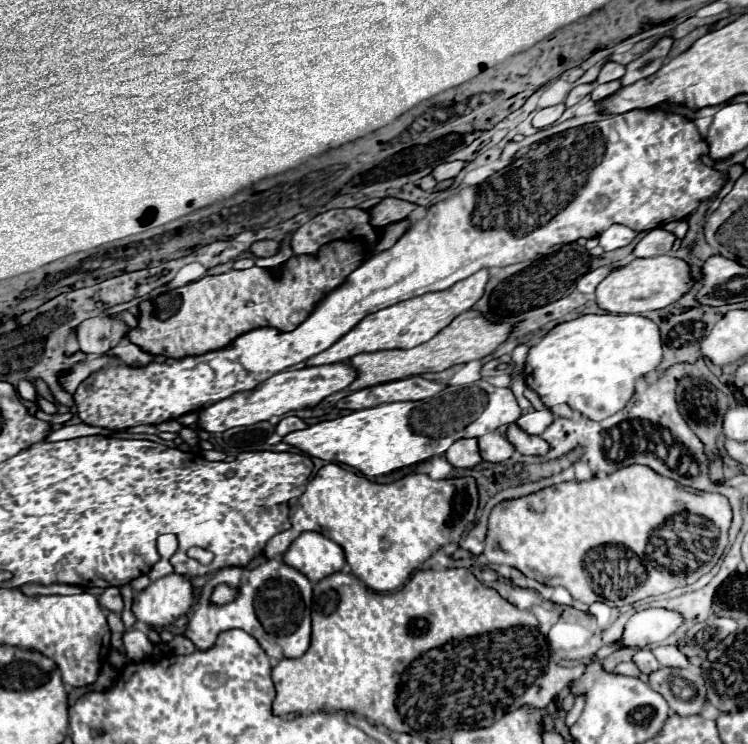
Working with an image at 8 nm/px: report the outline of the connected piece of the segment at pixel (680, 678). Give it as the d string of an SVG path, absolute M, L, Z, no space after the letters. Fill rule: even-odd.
M658 669L650 675L650 687L660 693L678 715L700 715L706 697L706 683L696 669Z

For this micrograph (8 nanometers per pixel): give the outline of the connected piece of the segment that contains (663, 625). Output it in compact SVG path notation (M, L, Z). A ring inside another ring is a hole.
M644 609L630 617L622 643L626 647L646 647L666 641L680 625L684 617L670 609Z

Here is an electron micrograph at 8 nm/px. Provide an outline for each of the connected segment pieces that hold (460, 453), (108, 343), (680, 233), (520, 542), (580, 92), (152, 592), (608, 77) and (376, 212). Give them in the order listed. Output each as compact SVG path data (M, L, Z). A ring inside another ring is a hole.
M460 439L456 441L448 453L446 459L456 467L456 469L472 469L478 463L482 463L480 451L478 451L478 441L476 439Z
M98 315L86 319L76 329L76 339L80 351L86 355L104 355L112 347L120 343L120 339L128 333L128 325L112 319L108 315Z
M680 220L666 223L666 225L663 225L663 228L674 233L679 239L684 239L689 225L687 221Z
M630 465L602 479L594 477L582 483L568 481L520 499L498 503L488 519L485 549L510 553L508 566L516 567L538 583L564 587L580 603L592 605L602 601L606 605L624 607L650 595L672 591L678 585L690 585L706 575L728 545L730 523L732 509L724 495L690 493L676 481L662 477L644 465Z
M576 85L576 87L570 91L568 99L566 99L566 107L576 105L576 103L578 103L582 97L590 95L590 93L592 93L592 89L594 89L594 85Z
M170 573L152 581L144 591L134 595L132 611L138 621L162 631L174 619L182 617L192 605L192 585L186 577Z
M608 61L608 63L606 63L604 67L602 67L602 71L600 71L600 75L598 75L596 83L610 83L610 81L622 79L622 75L624 75L624 73L625 73L624 65Z
M392 197L382 199L374 209L370 209L372 225L376 229L386 229L392 223L406 219L414 209L416 209L416 205L408 203L408 201L400 201L400 199L392 199Z

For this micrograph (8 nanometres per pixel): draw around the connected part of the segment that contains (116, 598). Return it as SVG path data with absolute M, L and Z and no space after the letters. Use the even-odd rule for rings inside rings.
M108 587L108 589L98 597L98 603L102 605L102 609L120 615L120 611L122 611L122 597L120 597L118 587Z

